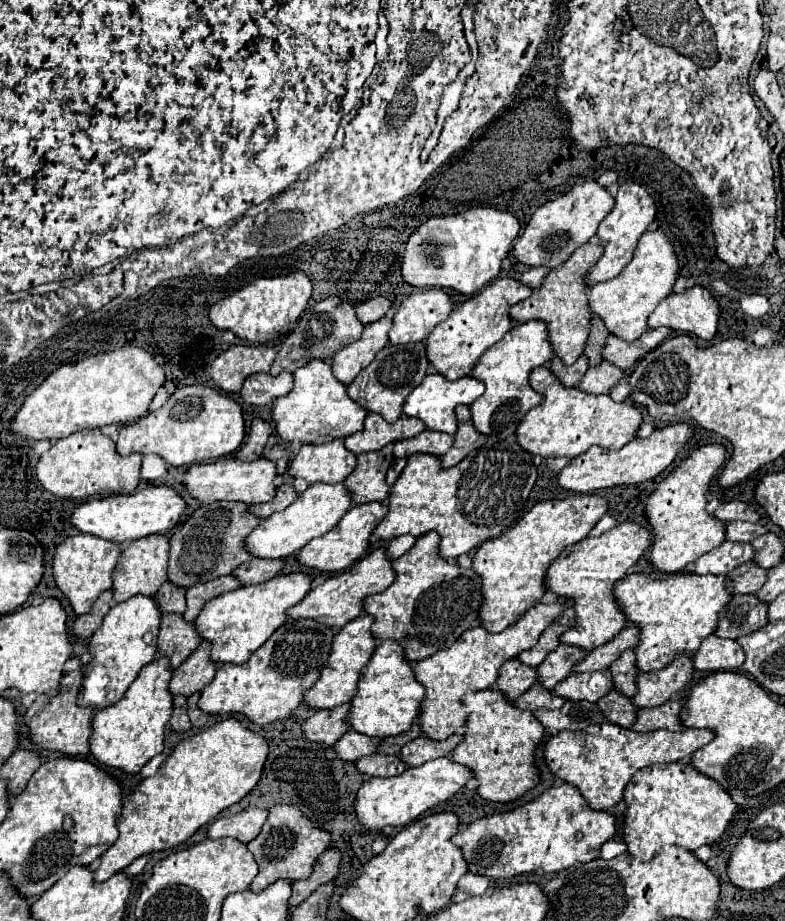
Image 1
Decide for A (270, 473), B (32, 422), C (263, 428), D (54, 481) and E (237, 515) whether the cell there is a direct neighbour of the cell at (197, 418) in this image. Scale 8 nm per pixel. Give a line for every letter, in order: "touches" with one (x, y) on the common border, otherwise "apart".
A: touches (211, 459)
B: touches (135, 420)
C: touches (240, 445)
D: touches (126, 454)
E: apart

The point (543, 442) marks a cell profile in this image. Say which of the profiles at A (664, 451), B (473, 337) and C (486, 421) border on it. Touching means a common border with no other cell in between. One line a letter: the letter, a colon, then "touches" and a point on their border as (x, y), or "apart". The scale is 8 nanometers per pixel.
A: touches (604, 447)
B: apart
C: touches (536, 391)

